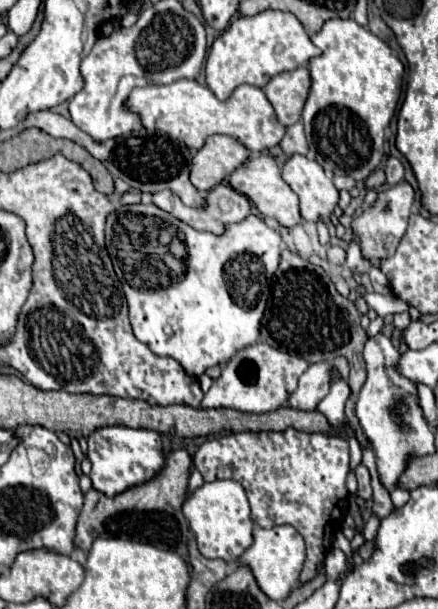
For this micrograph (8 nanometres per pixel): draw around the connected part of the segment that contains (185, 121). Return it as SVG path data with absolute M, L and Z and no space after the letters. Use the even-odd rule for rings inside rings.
M178 80L168 86L136 88L126 106L140 114L144 128L162 130L172 138L186 142L186 146L192 150L200 150L206 138L212 134L226 134L238 138L250 152L260 154L262 150L278 146L286 134L286 126L282 126L276 118L274 108L262 88L250 84L238 86L234 94L222 102L208 86L200 86L196 80Z

